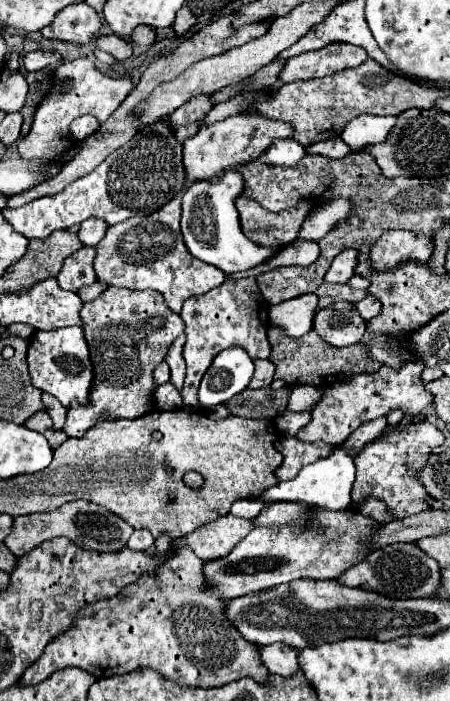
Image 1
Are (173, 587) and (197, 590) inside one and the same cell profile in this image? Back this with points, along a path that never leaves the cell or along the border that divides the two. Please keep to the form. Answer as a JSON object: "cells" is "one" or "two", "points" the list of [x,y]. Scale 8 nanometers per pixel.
{"cells":"one","points":[[185,588]]}

